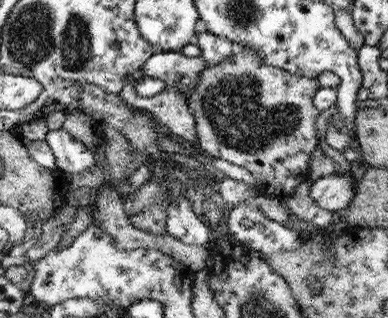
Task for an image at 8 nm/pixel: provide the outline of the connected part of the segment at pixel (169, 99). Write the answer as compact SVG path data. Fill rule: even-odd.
M128 77L123 79L124 89L118 93L120 98L134 109L154 113L154 118L172 132L185 139L186 145L197 141L196 120L193 109L187 105L183 91L176 86L165 88L152 97L140 97Z

